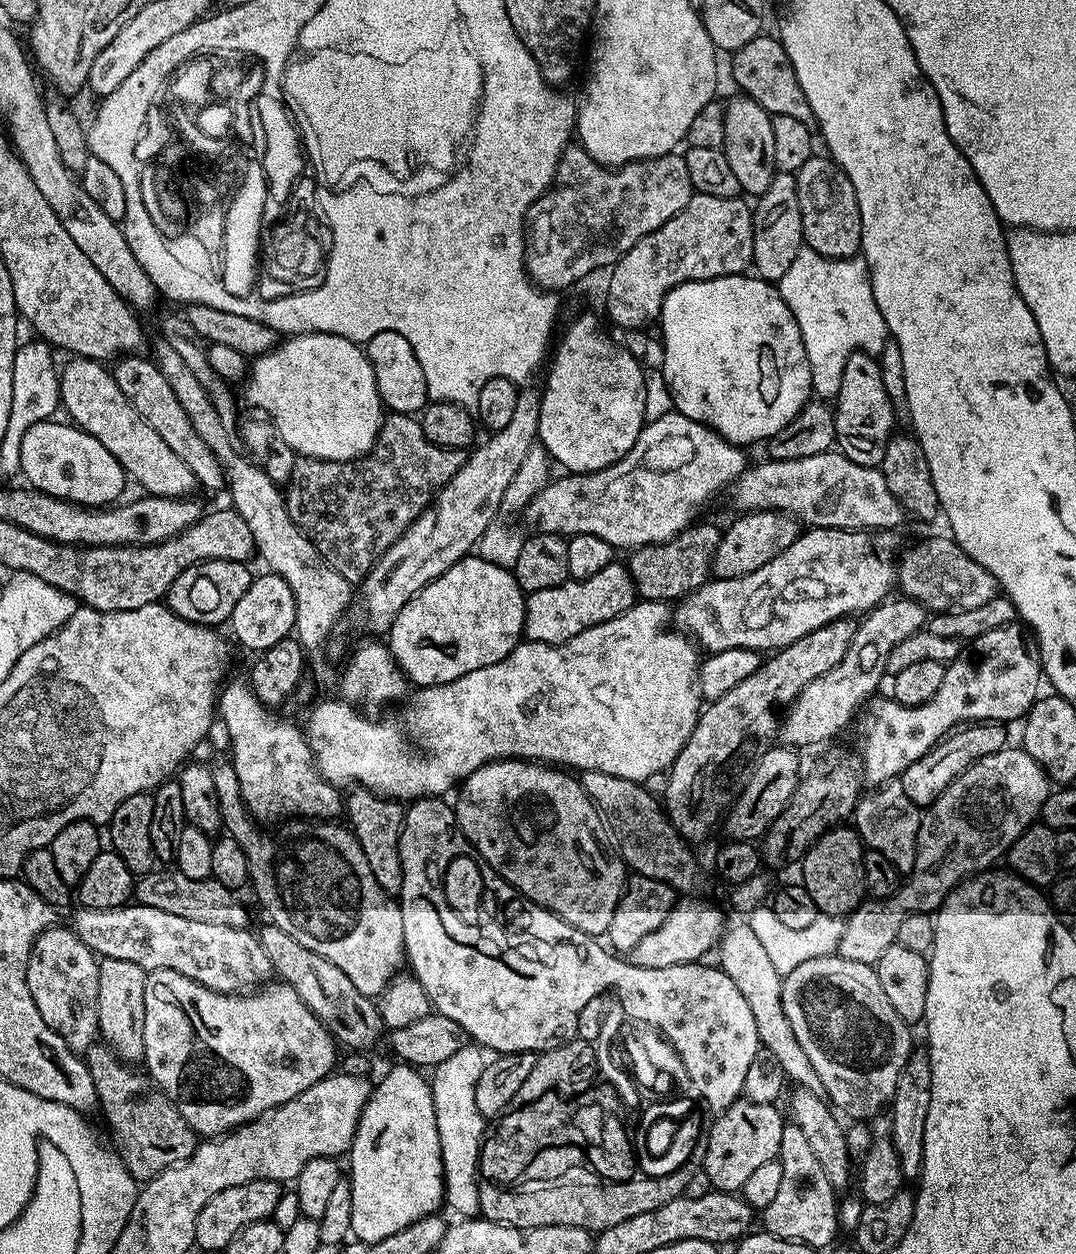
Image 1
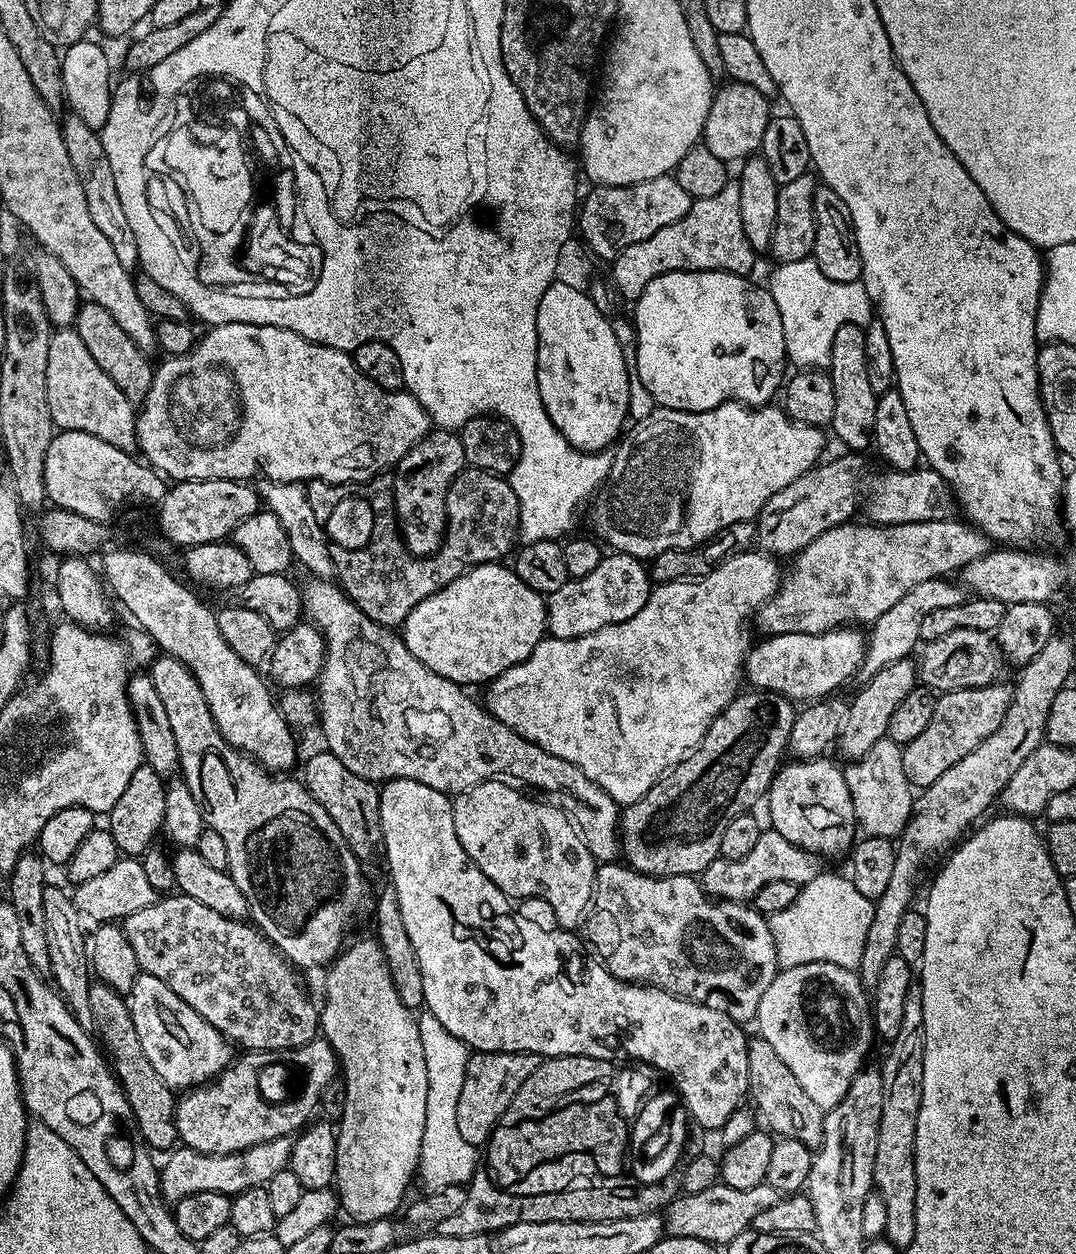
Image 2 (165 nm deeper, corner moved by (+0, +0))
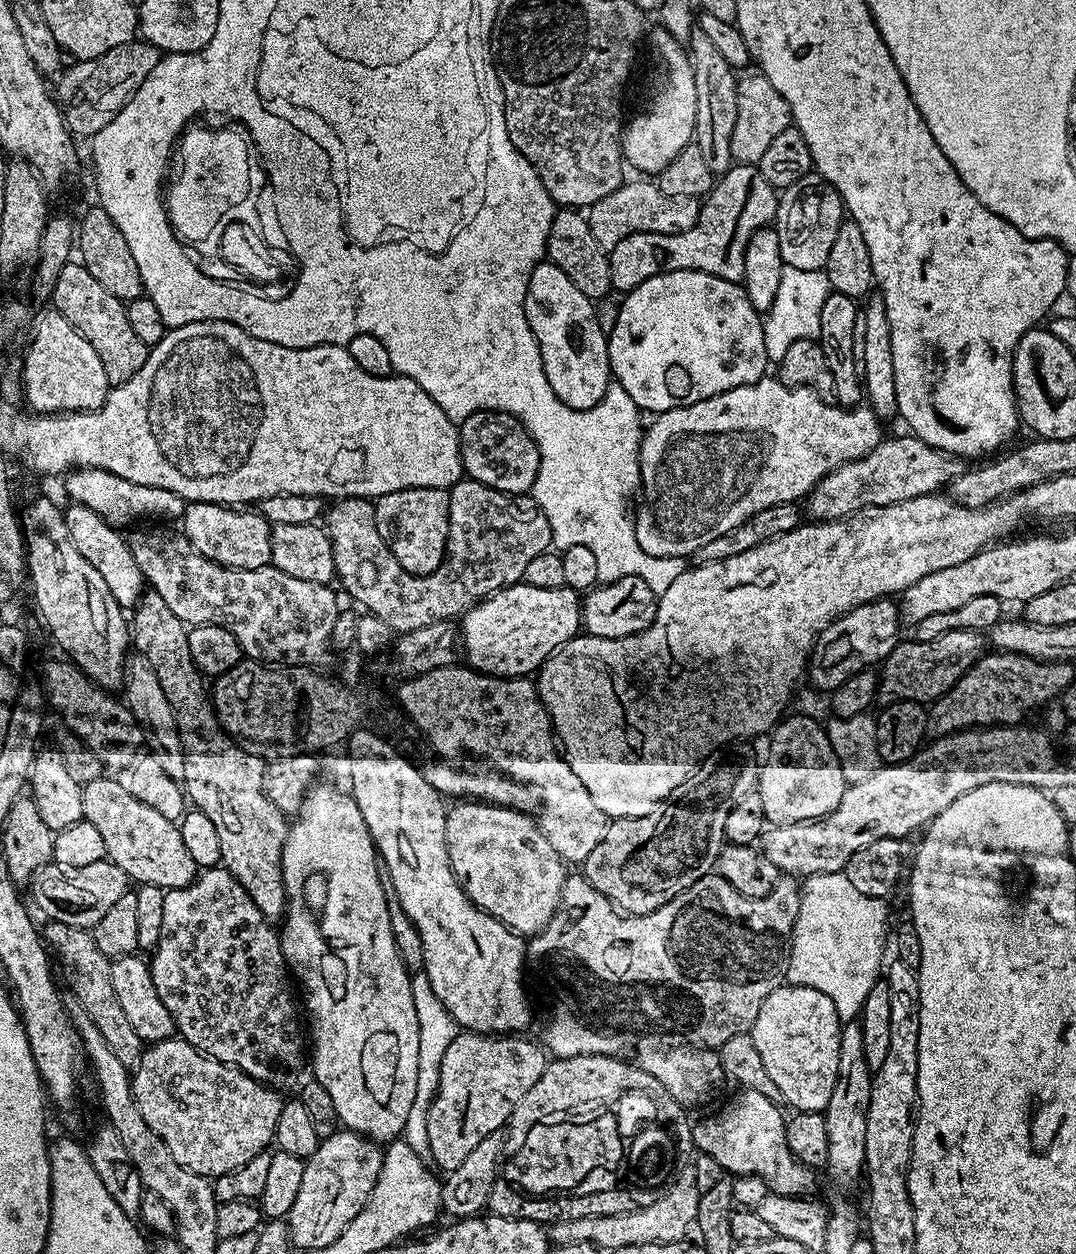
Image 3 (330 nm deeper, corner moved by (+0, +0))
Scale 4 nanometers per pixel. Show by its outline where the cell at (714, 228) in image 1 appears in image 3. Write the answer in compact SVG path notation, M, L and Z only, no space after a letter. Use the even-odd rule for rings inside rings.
M733 163L727 172L723 173L713 183L711 192L703 197L698 222L690 230L666 234L665 232L639 232L630 234L618 242L607 253L610 264L611 287L620 294L633 292L646 278L661 276L674 270L694 270L714 274L723 280L737 282L744 279L744 263L746 262L746 246L750 238L759 228L769 227L776 218L776 202L778 199L777 189L773 188L766 178L762 178L759 167L755 164Z

